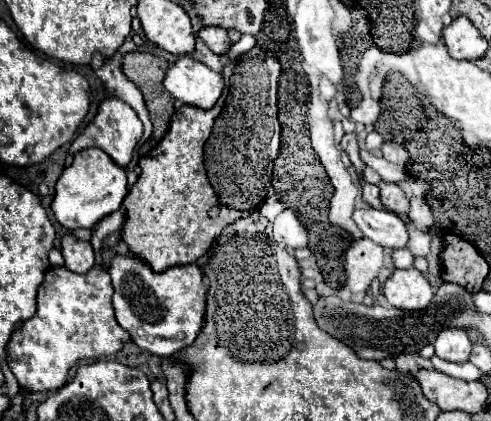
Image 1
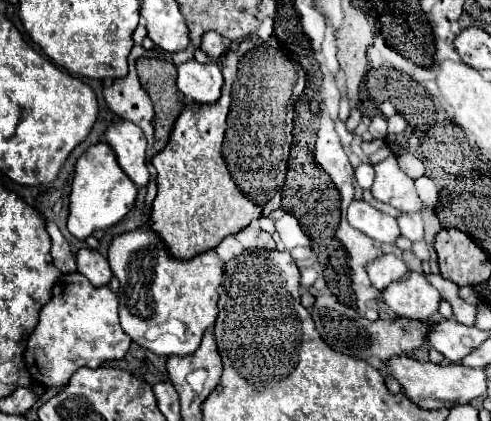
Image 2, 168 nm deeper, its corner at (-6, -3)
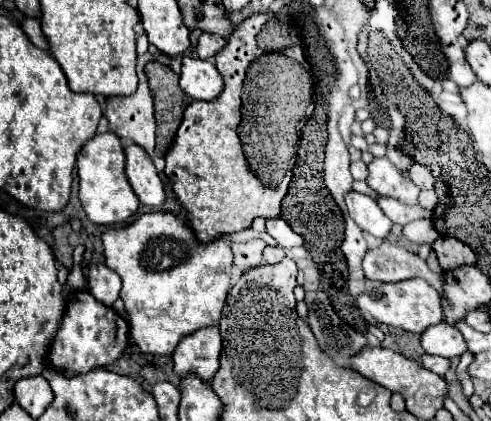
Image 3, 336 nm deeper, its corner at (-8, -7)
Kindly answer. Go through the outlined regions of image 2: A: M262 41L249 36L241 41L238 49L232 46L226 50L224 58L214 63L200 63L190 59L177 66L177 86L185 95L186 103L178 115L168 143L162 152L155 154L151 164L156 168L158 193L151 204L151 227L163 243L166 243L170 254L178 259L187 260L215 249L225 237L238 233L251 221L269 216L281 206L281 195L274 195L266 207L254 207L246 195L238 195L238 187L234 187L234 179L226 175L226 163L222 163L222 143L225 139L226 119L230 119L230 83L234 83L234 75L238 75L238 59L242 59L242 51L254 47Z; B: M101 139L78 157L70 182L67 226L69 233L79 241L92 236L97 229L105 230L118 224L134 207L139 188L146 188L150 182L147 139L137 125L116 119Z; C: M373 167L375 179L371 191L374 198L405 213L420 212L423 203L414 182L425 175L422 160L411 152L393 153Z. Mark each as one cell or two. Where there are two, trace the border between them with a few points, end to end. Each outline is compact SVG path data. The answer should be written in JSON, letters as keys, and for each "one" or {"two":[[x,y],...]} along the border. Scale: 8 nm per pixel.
{"A":{"two":[[218,61],[223,79],[220,96],[215,102],[210,103],[188,101]]},"B":{"two":[[102,140],[113,150],[119,166],[138,188]]},"C":{"two":[[397,155],[397,164],[414,179]]}}

